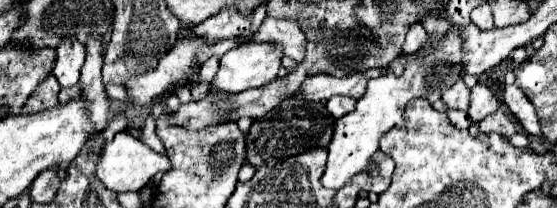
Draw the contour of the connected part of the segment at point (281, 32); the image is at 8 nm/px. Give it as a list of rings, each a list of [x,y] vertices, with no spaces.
[[[266,16],[260,30],[250,38],[256,42],[276,42],[284,48],[284,54],[298,64],[306,54],[306,34],[298,26],[298,22],[290,18],[272,18]]]

